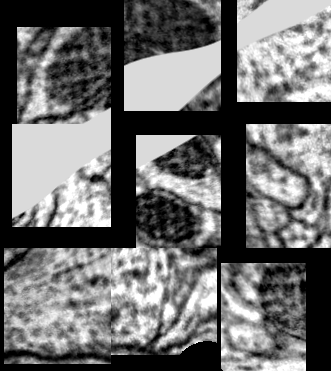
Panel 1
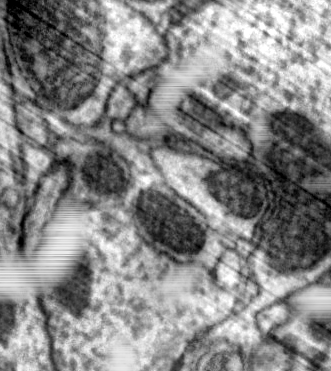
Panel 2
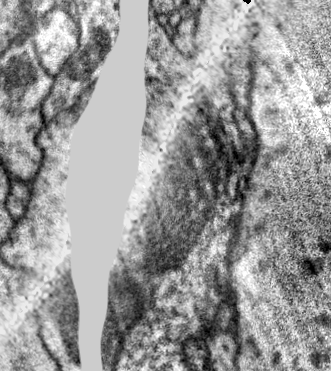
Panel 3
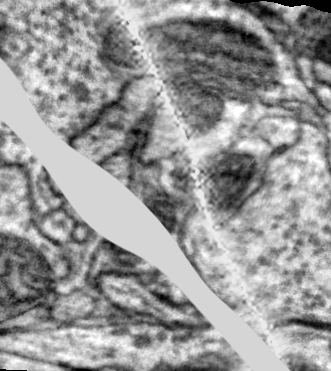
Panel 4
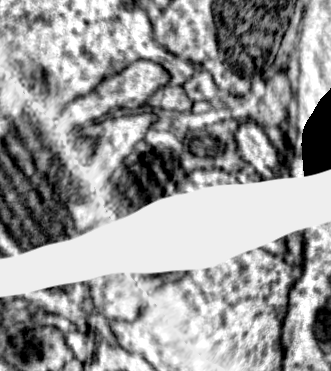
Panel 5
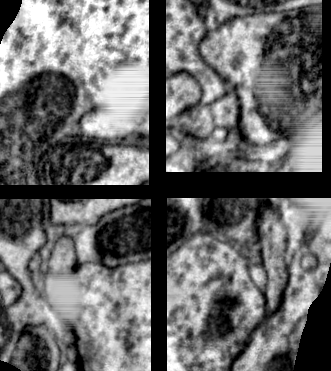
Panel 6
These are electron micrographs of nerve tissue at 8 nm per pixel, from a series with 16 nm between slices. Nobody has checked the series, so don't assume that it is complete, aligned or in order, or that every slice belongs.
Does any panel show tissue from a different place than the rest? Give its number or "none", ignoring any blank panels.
3

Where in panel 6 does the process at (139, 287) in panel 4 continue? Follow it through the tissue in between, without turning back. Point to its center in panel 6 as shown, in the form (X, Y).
(273, 237)

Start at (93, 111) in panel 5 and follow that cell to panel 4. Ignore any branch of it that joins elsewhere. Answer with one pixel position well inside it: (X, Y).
(104, 139)

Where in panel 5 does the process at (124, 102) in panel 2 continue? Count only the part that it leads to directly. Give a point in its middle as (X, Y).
(202, 88)

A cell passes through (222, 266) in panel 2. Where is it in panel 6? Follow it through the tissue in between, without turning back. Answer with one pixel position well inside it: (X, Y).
(63, 262)

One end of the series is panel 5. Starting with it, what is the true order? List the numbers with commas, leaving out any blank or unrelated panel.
5, 4, 1, 6, 2

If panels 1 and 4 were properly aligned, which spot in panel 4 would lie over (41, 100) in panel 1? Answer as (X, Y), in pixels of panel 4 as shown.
(289, 83)

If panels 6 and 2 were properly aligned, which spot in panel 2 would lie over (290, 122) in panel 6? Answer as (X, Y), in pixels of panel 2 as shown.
(55, 93)

